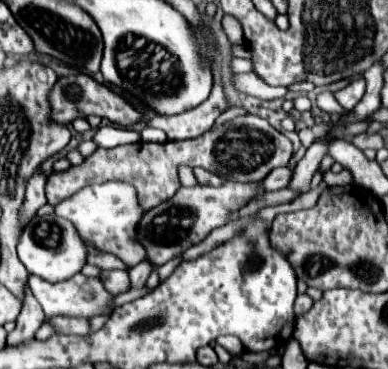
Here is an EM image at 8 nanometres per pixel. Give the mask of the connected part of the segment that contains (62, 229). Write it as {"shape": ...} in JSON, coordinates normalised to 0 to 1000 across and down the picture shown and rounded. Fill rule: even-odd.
{"shape":[[[113,583],[113,588],[88,588],[46,659],[46,696],[52,707],[67,718],[77,745],[98,745],[119,762],[170,762],[180,751],[191,751],[196,740],[211,734],[211,724],[222,718],[222,664],[211,659],[201,626],[191,621],[191,610],[180,610],[180,599],[149,588],[149,583]]]}

